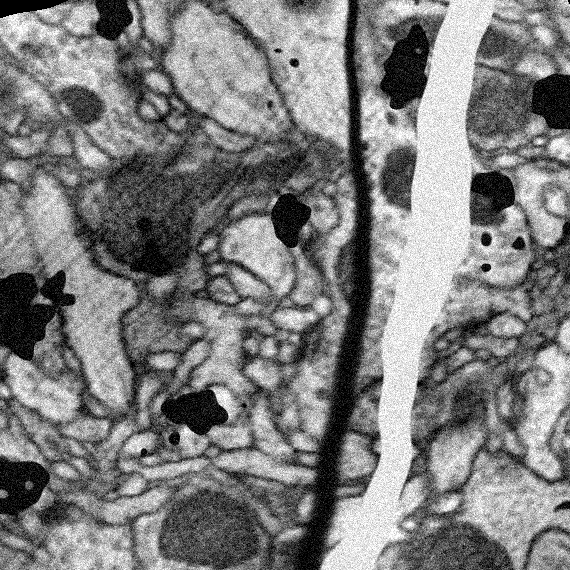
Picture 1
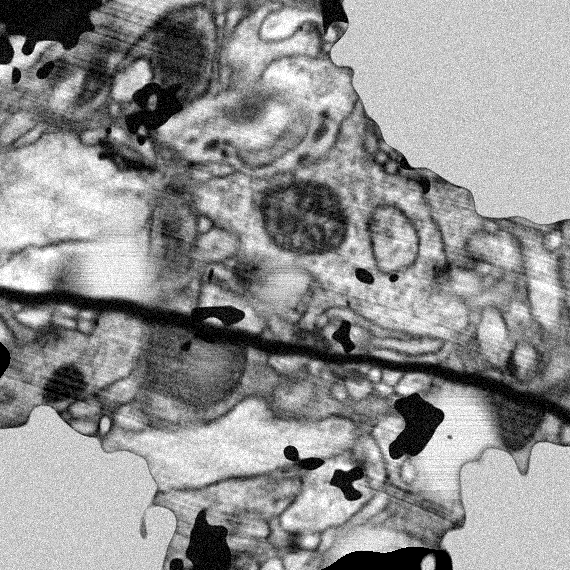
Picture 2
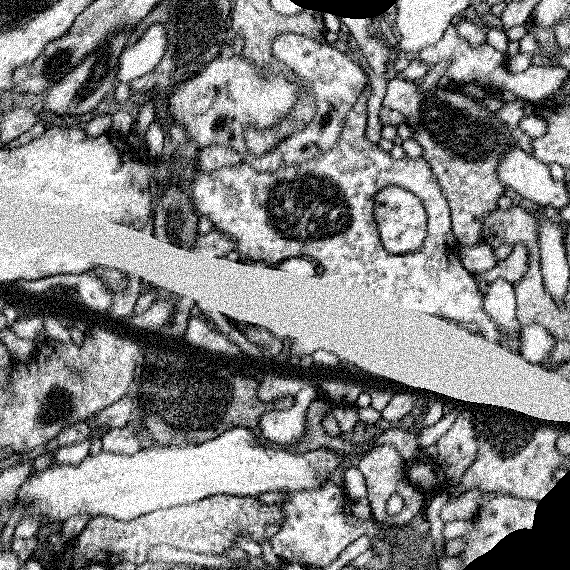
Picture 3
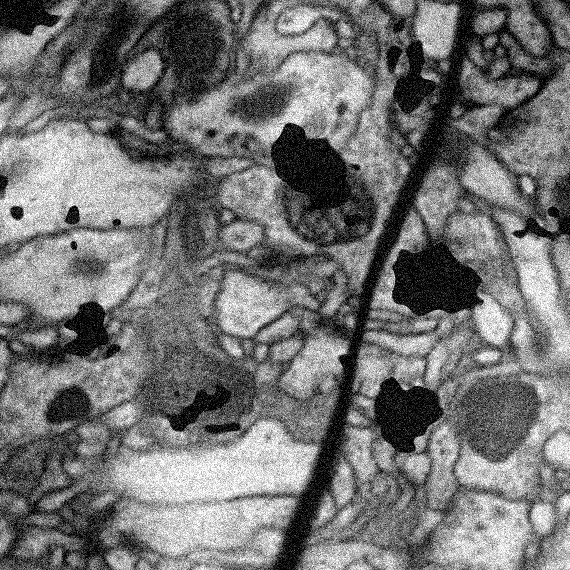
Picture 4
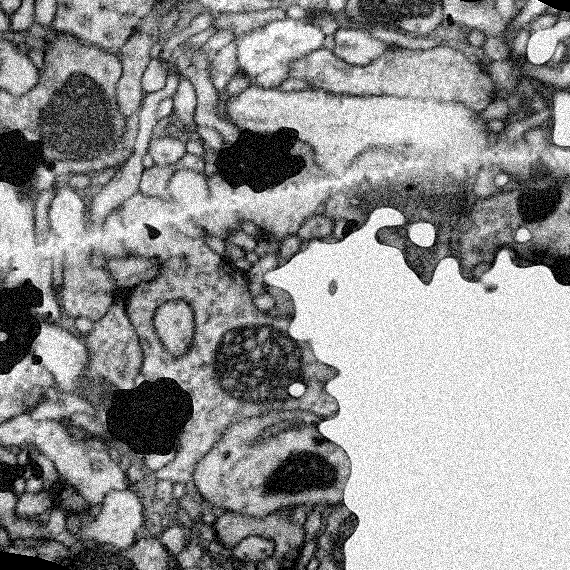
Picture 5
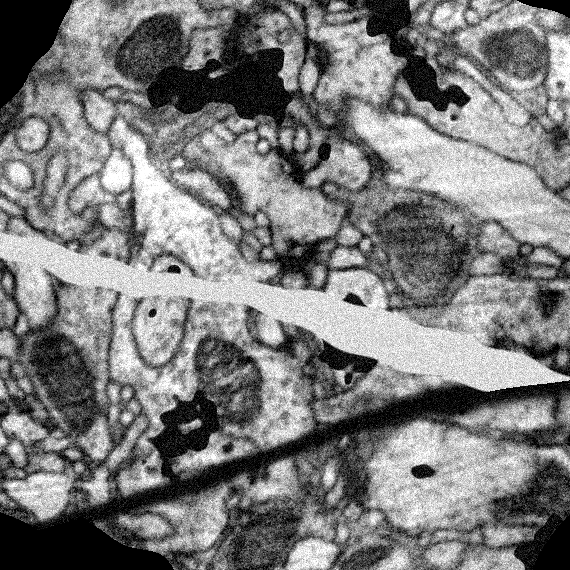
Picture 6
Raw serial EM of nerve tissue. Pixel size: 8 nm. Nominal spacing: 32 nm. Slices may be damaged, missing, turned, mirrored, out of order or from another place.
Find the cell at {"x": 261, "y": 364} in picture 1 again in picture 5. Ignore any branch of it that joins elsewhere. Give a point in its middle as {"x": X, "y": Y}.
{"x": 218, "y": 223}

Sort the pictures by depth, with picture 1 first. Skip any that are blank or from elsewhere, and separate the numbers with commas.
1, 5, 4, 2, 3, 6

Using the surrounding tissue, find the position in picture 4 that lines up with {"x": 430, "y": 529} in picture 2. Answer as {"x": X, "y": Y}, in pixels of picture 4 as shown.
{"x": 402, "y": 540}

